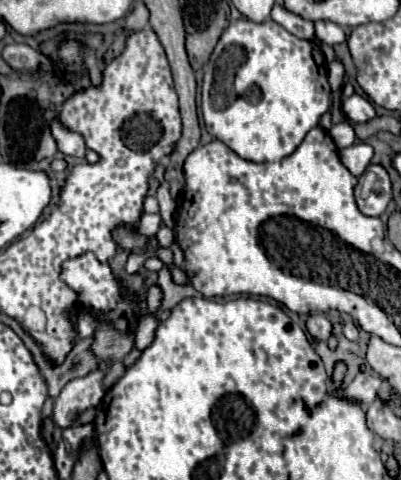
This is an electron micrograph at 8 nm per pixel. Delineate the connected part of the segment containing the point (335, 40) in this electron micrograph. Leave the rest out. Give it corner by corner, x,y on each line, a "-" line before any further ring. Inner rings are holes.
316,21
314,23
314,39
326,45
338,45
346,41
344,29
332,21

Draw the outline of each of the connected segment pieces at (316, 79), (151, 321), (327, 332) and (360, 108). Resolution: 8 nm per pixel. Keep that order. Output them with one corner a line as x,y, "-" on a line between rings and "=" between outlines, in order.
250,19
230,21
206,65
202,83
202,117
206,131
212,137
224,141
246,161
280,161
302,143
312,127
318,125
320,117
328,111
328,105
330,85
326,63
316,43
294,37
272,19
262,23
=
144,315
142,317
142,321
136,329
136,335
134,335
134,347
138,351
144,351
154,341
158,325
160,325
160,319
156,315
=
322,313
310,315
306,321
306,329
314,339
320,339
320,341
326,341
332,335
332,325
330,325
328,317
=
352,95
348,99
344,99
342,103
342,111
346,113
346,117
352,121
352,123
366,123
370,119
376,117
376,111
372,107
372,103
362,97
362,95

